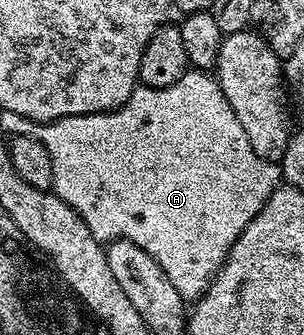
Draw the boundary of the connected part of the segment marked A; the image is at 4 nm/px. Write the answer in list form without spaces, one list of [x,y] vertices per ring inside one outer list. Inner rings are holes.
[[[194,68],[188,69],[187,74],[181,76],[181,80],[165,88],[153,88],[142,84],[136,86],[129,100],[125,100],[125,104],[121,104],[116,110],[85,116],[65,116],[42,123],[38,130],[38,140],[45,144],[45,152],[49,152],[49,161],[53,164],[53,193],[79,213],[81,220],[85,220],[85,228],[89,228],[89,232],[93,232],[93,236],[99,242],[106,244],[124,238],[137,244],[137,248],[145,248],[145,252],[149,252],[149,256],[153,256],[153,260],[161,264],[165,276],[169,276],[173,288],[177,288],[184,300],[197,300],[207,291],[215,278],[215,273],[223,266],[228,252],[241,236],[241,232],[245,232],[245,228],[257,216],[257,212],[265,208],[272,192],[281,186],[280,163],[265,160],[257,156],[257,152],[253,152],[253,144],[249,144],[249,136],[245,136],[245,128],[241,128],[241,120],[237,120],[237,112],[229,108],[229,100],[225,100],[225,92],[221,92],[218,77]]]

